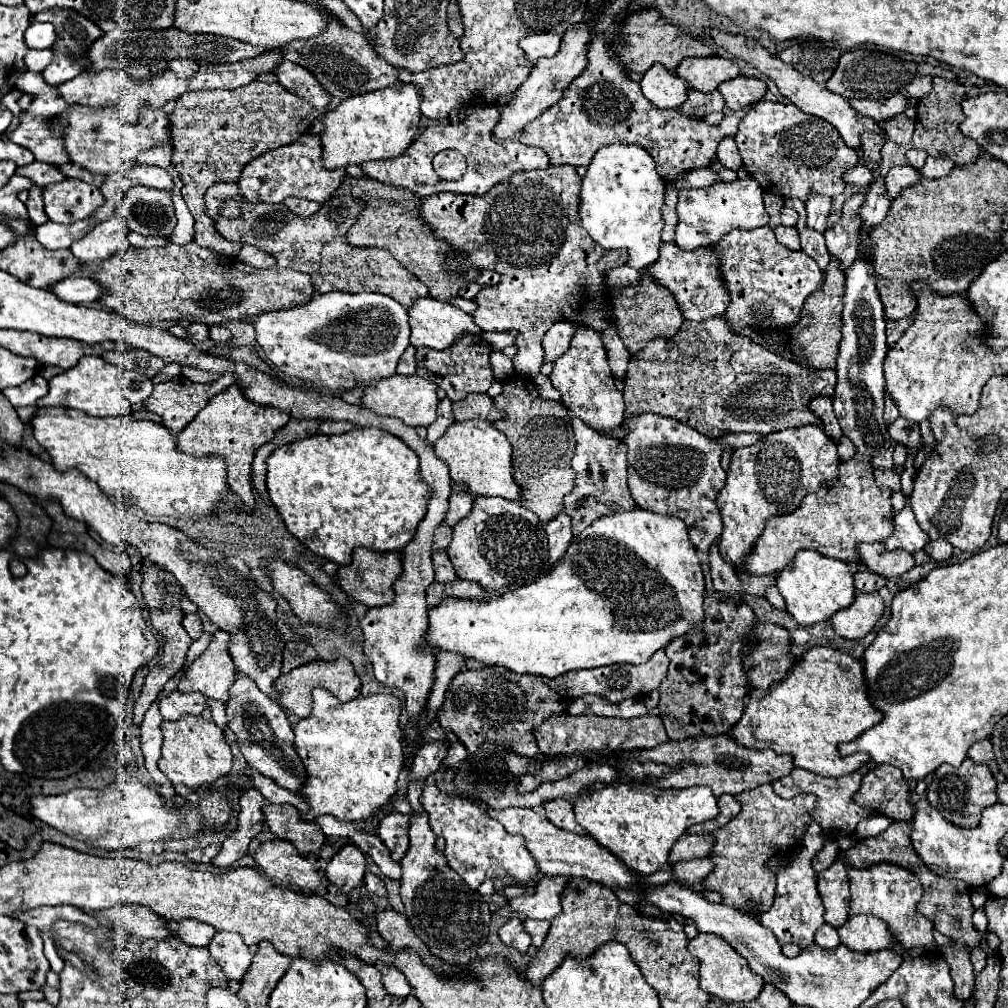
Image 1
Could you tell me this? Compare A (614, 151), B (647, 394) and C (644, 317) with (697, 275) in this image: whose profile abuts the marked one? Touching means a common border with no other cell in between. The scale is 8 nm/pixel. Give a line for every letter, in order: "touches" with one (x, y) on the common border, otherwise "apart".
A: touches (657, 257)
B: touches (702, 320)
C: touches (669, 290)

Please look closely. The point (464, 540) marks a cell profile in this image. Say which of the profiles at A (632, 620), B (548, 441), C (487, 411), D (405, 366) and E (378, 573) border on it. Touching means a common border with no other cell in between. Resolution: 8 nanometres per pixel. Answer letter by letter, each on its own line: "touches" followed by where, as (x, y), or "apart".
A: touches (534, 580)
B: touches (532, 512)
C: apart
D: apart
E: apart

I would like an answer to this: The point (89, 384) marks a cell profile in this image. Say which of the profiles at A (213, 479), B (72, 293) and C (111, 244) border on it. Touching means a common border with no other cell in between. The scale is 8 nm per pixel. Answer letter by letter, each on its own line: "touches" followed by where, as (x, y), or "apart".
A: touches (83, 411)
B: apart
C: apart

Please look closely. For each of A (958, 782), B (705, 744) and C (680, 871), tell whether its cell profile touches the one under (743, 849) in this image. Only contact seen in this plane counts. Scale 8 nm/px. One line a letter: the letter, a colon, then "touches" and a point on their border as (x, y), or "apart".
A: apart
B: touches (754, 788)
C: touches (712, 870)

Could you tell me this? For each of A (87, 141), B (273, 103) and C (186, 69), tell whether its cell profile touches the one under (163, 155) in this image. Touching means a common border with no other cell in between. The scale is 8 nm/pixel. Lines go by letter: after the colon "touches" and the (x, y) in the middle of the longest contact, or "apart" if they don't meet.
A: touches (150, 149)
B: touches (172, 154)
C: apart

